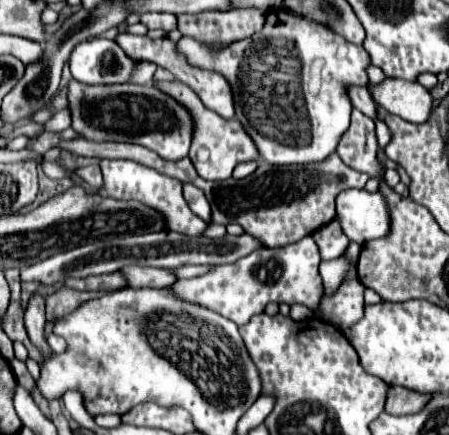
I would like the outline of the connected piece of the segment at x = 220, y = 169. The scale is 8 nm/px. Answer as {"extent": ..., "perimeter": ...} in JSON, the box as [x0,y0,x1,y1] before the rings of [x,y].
{"extent":[156,80,258,180],"perimeter":[[[174,80],[174,82],[156,82],[160,90],[166,90],[166,94],[174,94],[178,102],[184,102],[184,106],[190,106],[190,112],[194,114],[194,122],[198,122],[198,130],[194,130],[194,146],[190,148],[190,160],[204,180],[226,180],[230,178],[232,170],[240,162],[258,160],[258,148],[254,140],[248,136],[248,132],[242,128],[238,120],[224,120],[218,114],[206,110],[200,102],[200,98],[190,90],[186,84]]]}

